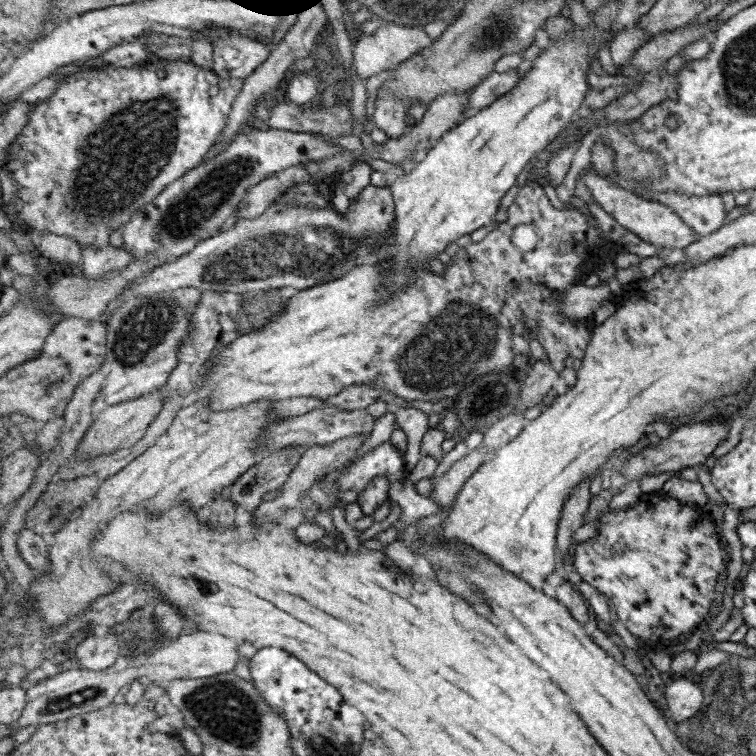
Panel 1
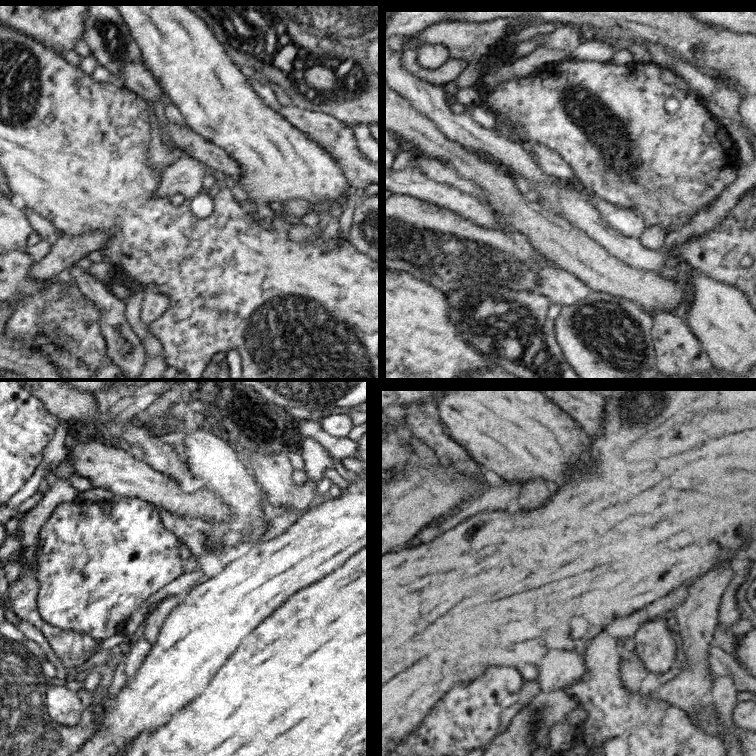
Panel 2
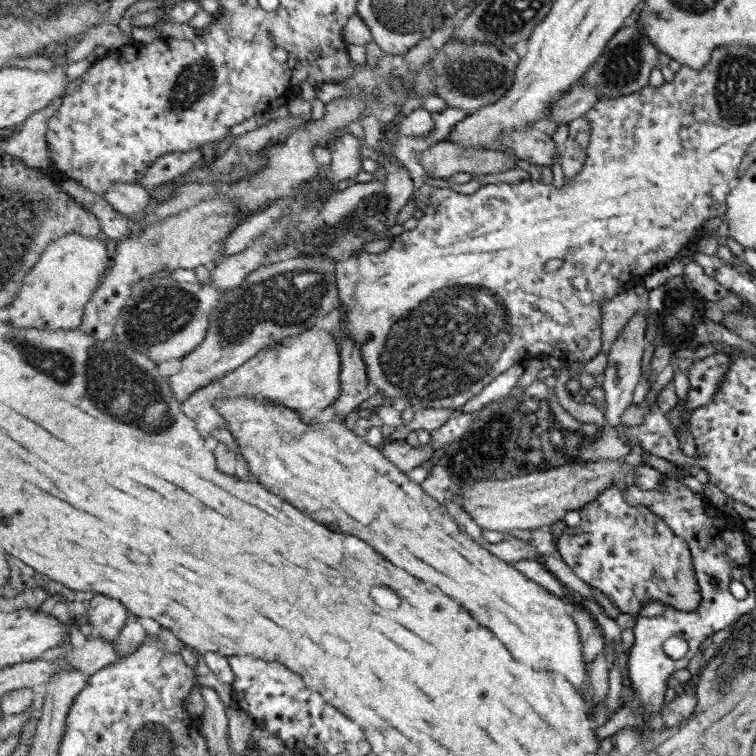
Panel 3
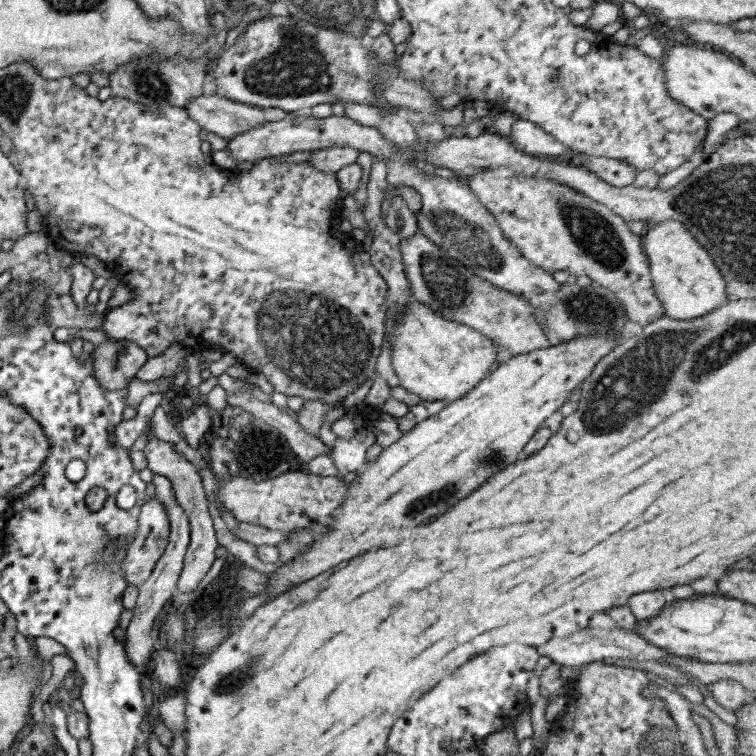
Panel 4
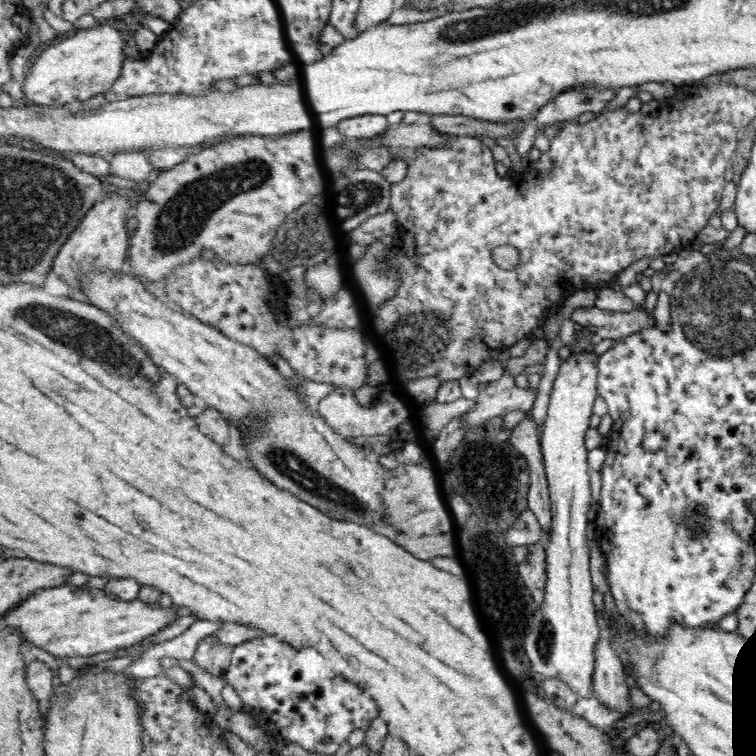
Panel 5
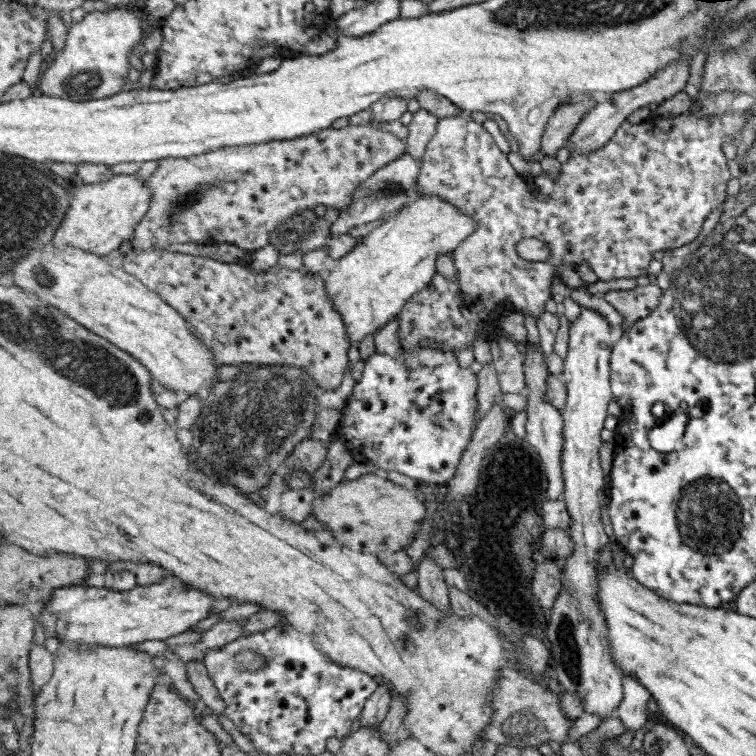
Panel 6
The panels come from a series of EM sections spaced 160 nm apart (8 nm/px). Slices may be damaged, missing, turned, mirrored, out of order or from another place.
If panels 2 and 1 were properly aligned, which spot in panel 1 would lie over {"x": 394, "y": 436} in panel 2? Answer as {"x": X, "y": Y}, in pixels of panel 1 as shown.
{"x": 365, "y": 424}

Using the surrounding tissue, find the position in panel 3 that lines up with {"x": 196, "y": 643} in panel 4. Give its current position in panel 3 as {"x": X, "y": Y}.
{"x": 559, "y": 643}

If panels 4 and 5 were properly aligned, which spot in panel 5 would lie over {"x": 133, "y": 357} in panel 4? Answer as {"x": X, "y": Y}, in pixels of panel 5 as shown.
{"x": 610, "y": 361}

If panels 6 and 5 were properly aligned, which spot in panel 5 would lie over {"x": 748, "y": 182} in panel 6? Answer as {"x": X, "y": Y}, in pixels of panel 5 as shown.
{"x": 743, "y": 184}

